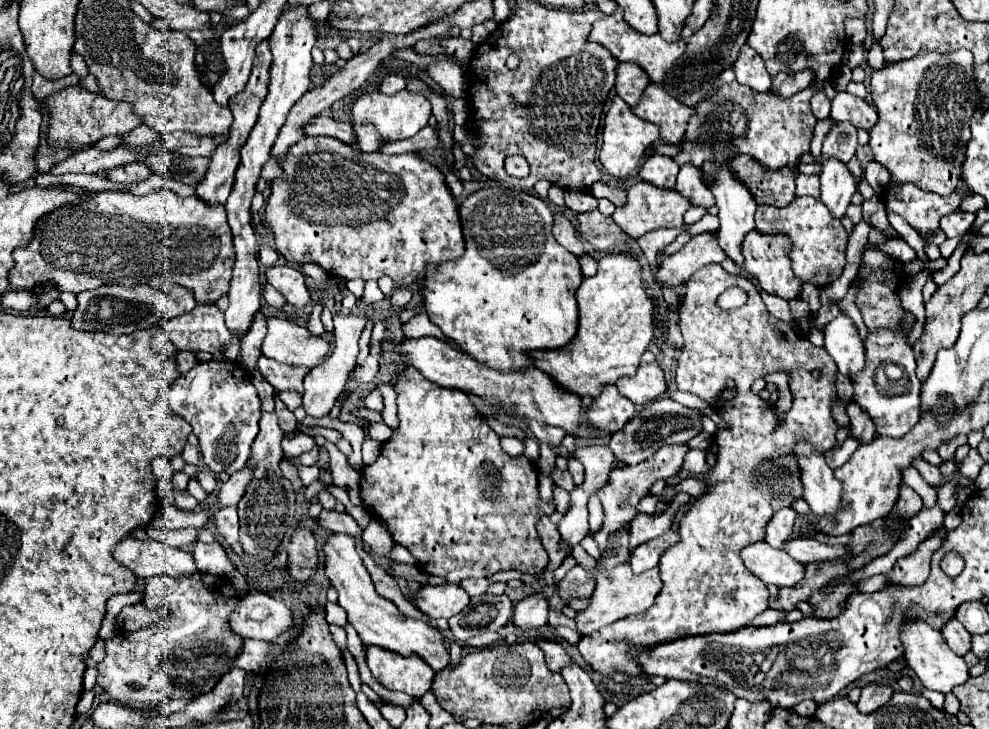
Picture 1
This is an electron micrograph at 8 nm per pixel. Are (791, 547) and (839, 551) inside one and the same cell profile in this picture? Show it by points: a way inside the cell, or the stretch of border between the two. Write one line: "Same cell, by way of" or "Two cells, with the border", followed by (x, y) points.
Same cell, by way of (815, 551)

